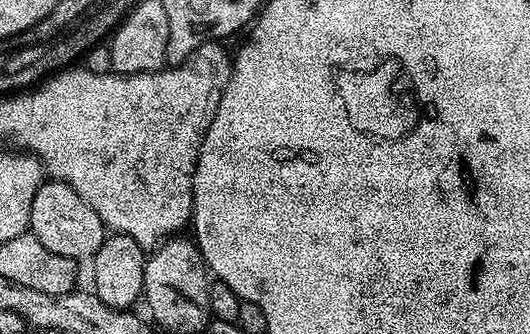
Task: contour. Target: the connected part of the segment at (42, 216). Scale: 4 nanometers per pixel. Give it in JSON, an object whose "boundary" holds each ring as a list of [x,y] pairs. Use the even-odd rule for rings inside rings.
{"boundary":[[[45,180],[38,195],[34,195],[34,203],[30,207],[30,232],[46,247],[46,251],[54,251],[54,255],[66,255],[71,261],[80,263],[82,259],[91,259],[98,247],[102,247],[106,230],[102,219],[94,215],[94,207],[82,199],[70,187],[61,181]]]}

